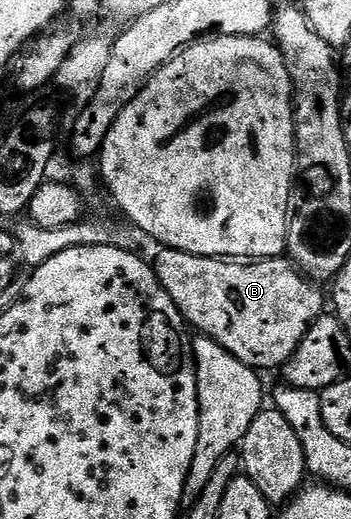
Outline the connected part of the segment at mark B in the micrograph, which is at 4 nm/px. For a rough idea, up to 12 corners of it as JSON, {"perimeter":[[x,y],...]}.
{"perimeter":[[153,257],[187,325],[281,369],[323,315],[289,258]]}

